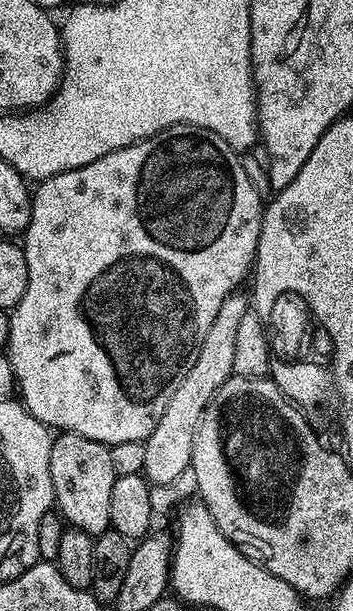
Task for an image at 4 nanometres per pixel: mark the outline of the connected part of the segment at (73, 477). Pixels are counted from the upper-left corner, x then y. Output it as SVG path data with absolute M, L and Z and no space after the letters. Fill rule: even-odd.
M58 432L53 437L49 466L53 476L53 499L56 508L61 508L62 515L69 520L68 524L94 539L110 532L111 487L115 487L118 475L115 467L111 467L109 446L78 433Z

